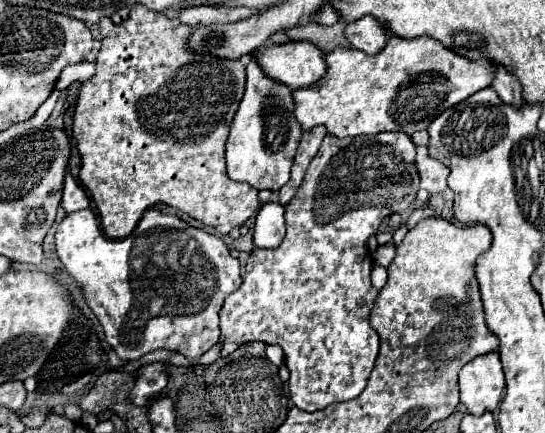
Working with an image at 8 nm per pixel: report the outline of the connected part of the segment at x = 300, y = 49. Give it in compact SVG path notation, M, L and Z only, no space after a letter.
M289 40L285 44L255 50L255 54L259 54L259 62L271 78L277 78L293 90L313 86L327 72L323 54L311 42Z

